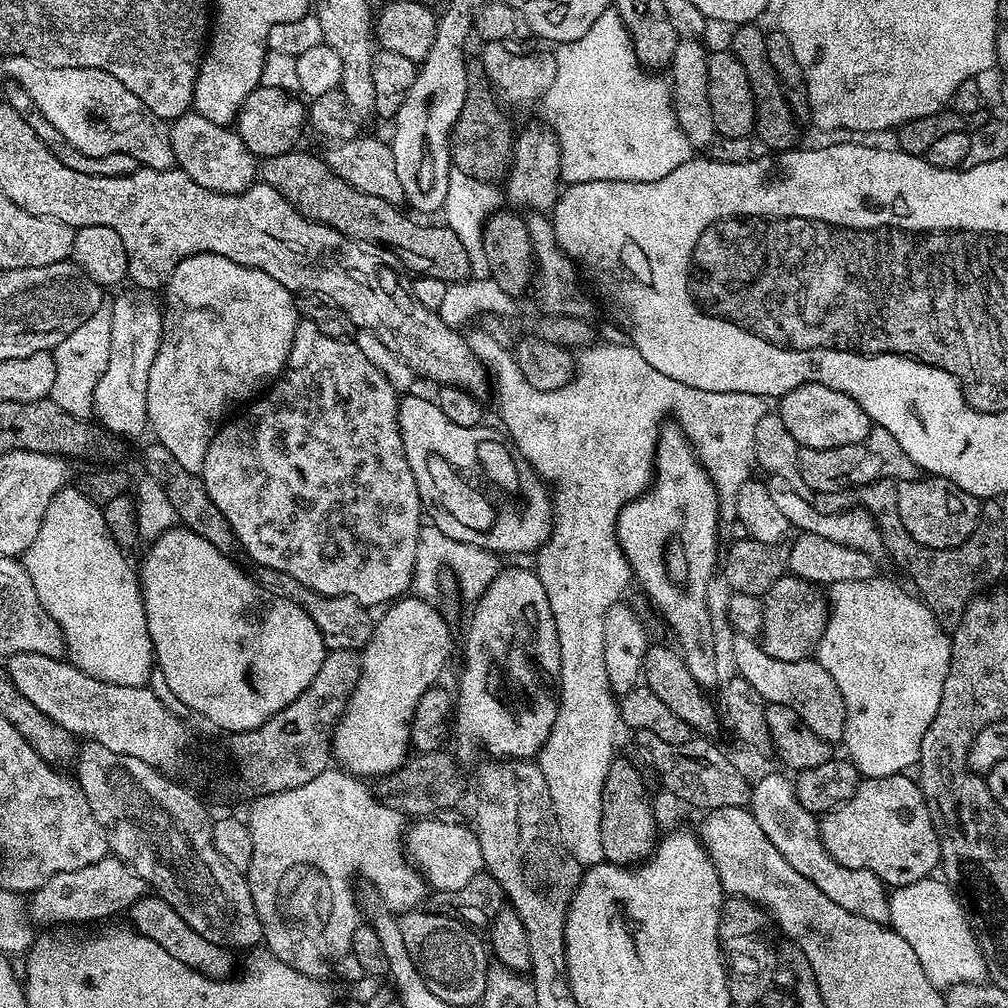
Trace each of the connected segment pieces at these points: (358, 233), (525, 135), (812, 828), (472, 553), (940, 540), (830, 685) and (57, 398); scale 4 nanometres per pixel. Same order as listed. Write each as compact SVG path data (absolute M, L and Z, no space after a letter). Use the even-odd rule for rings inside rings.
M293 150L266 157L259 161L258 176L263 183L278 190L278 194L282 194L282 198L286 198L286 202L308 220L330 226L363 244L379 244L391 250L394 256L396 251L395 259L401 265L409 264L416 272L429 272L434 279L444 280L445 285L469 279L470 258L454 230L441 225L439 228L436 224L419 224L411 220L416 218L407 211L399 212L401 209L397 205L377 196L362 194L362 190L338 178L319 155Z
M528 124L519 129L512 149L512 163L506 173L508 200L513 209L528 214L548 214L556 207L556 200L562 191L560 174L559 138L548 124ZM520 208L525 208L520 209Z
M772 772L760 781L752 784L750 811L762 826L766 838L774 844L778 854L802 874L802 878L810 878L830 902L842 906L842 910L850 910L850 914L858 914L862 918L870 918L870 922L888 924L890 918L889 889L870 870L854 870L850 866L842 866L826 850L820 837L820 822L817 813L806 810L798 802L796 785L778 773Z
M430 522L421 525L418 536L419 553L416 556L416 568L412 575L411 593L420 599L432 600L438 592L440 574L444 566L458 576L461 592L470 600L477 600L489 588L494 578L500 575L499 555L476 547L470 543L458 542L454 538L447 538L446 534L434 527Z
M925 475L923 478L899 481L896 501L902 526L906 526L916 544L927 548L957 548L970 538L970 534L974 534L976 525L982 520L981 501L941 476Z
M736 636L732 644L732 660L736 663L735 671L768 704L781 704L790 706L794 714L818 738L829 742L840 742L844 738L844 727L846 726L846 702L842 698L842 690L822 670L822 666L816 663L815 659L809 658L798 662L782 662L778 658L770 658L766 650L751 636Z
M101 306L70 338L66 338L52 352L54 358L54 386L50 399L62 406L66 414L77 418L88 418L93 415L94 386L98 386L98 378L106 370L110 362L110 326L112 313L107 307Z

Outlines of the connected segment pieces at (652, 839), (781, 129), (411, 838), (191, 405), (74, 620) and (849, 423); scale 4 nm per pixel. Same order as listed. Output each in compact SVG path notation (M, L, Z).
M617 758L610 766L610 774L606 774L606 782L602 786L602 854L609 864L635 866L647 861L656 851L658 831L656 832L656 812L652 809L653 798L647 786L643 784L641 769L628 760Z
M759 23L741 24L732 36L730 51L736 55L738 62L746 69L746 78L750 82L750 90L754 94L756 103L756 126L754 136L757 141L765 144L765 149L773 153L786 152L797 147L796 124L794 113L788 107L788 97L784 95L784 88L780 85L778 74L774 66L770 66L770 54L766 54L766 32L760 29Z
M420 818L416 824L407 829L402 841L406 855L424 877L429 889L437 888L440 892L451 894L462 890L470 878L485 871L482 858L482 846L478 846L478 838L471 827L464 824L455 824L444 818Z
M194 254L190 258L178 262L174 274L170 274L167 285L162 292L162 311L164 325L160 335L160 345L158 346L158 354L154 354L154 362L150 366L150 382L146 386L148 424L156 431L155 443L166 446L166 450L170 450L170 454L174 454L174 458L180 463L182 470L190 470L199 474L204 469L206 450L210 450L210 442L216 436L217 425L229 415L227 412L235 404L241 403L240 405L243 405L249 398L255 397L261 389L271 385L283 372L284 364L290 354L290 346L294 342L294 330L302 317L296 310L296 296L289 288L282 286L282 282L274 282L274 278L270 278L270 274L266 274L260 268L251 268L250 266L242 266L238 262L230 262L230 258L222 258L222 254Z
M66 486L54 494L50 506L46 506L38 538L34 538L24 551L24 569L26 574L30 574L30 582L34 582L38 602L42 602L50 618L54 618L64 632L66 656L75 668L81 668L90 674L90 678L98 678L114 686L145 687L152 679L154 653L144 599L140 593L140 577L137 569L128 565L125 549L114 542L110 526L106 526L103 507L90 499L87 491L80 489L79 492L72 487Z
M803 384L779 397L778 404L780 404L778 415L782 418L782 422L786 422L786 430L794 434L801 448L854 446L854 442L862 442L862 438L870 435L874 427L866 410L862 410L862 406L854 402L854 398L830 386Z

